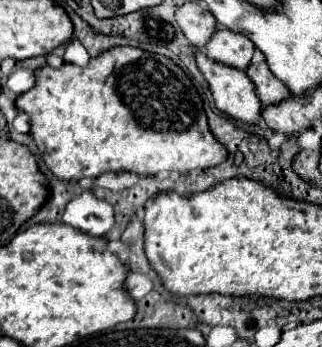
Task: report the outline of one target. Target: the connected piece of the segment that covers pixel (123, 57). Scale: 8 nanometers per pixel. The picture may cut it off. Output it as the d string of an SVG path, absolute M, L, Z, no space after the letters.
M118 46L90 60L88 66L44 66L34 72L34 78L34 86L18 96L16 108L30 116L30 136L42 152L44 164L58 180L78 182L106 172L132 172L138 176L156 176L158 172L186 174L190 170L214 168L226 156L226 148L208 132L202 98L180 66L166 56Z

